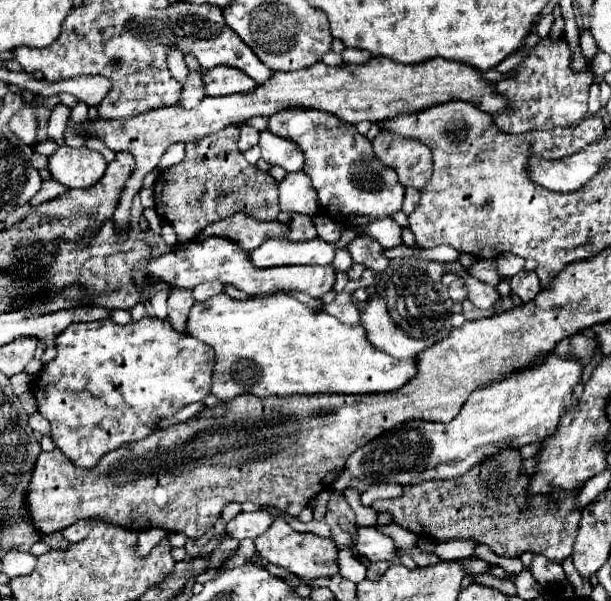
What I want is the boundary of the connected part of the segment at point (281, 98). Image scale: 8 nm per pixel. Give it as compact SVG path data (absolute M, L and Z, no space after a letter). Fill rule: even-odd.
M372 58L368 64L348 64L342 68L326 66L318 62L314 66L296 70L296 72L276 72L266 86L258 86L250 94L232 94L222 98L204 98L200 106L192 110L184 110L182 106L166 106L158 110L150 110L146 114L134 118L120 118L120 120L104 120L86 124L86 132L106 142L106 146L114 152L130 152L136 158L136 168L126 182L118 208L112 216L114 228L118 236L130 232L130 208L134 196L142 190L142 180L148 172L152 172L162 154L168 150L170 144L176 142L198 142L208 134L214 134L230 124L238 124L252 116L270 116L282 108L300 106L300 108L316 108L326 110L342 118L342 122L358 124L362 120L368 122L382 122L392 116L404 112L422 110L434 104L462 100L478 106L486 112L498 112L504 108L504 98L494 90L490 82L480 78L480 72L462 64L462 62L446 62L446 58L432 58L420 64L398 64L388 58Z

